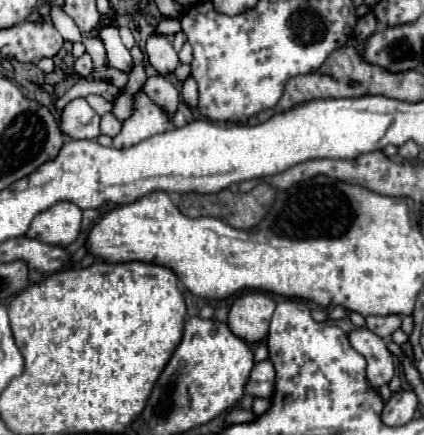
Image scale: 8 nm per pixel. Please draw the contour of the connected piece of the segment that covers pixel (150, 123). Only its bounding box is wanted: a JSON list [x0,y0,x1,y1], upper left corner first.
[112,91,194,149]

